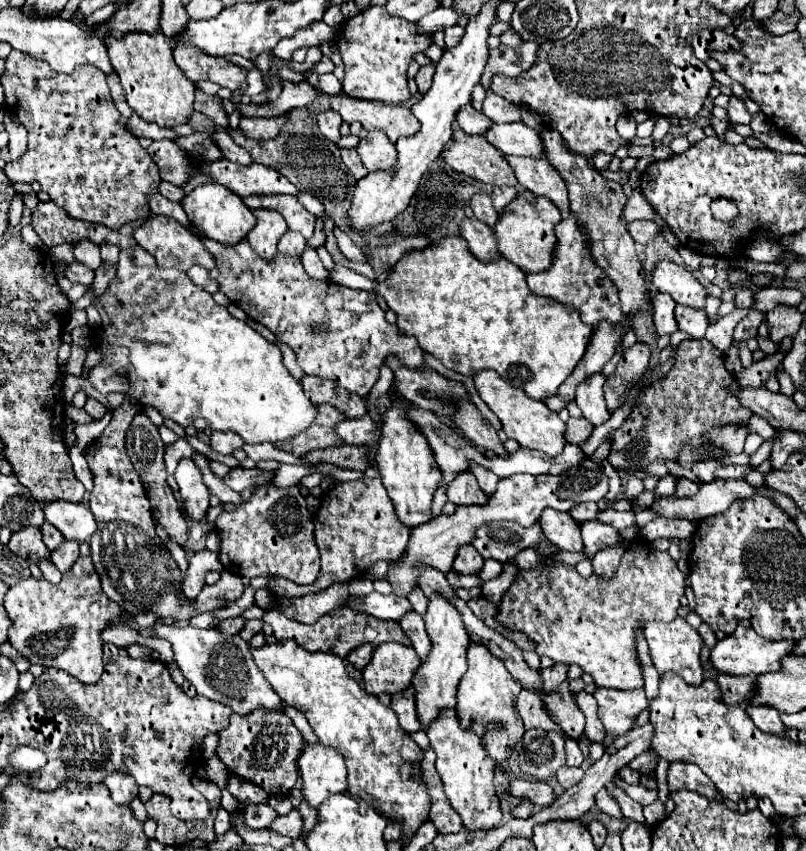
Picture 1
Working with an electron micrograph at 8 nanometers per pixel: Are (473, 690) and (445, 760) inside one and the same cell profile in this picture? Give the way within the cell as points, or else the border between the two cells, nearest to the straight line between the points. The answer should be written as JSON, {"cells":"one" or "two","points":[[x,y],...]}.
{"cells":"two","points":[[455,708],[462,727],[472,728],[473,732],[483,736],[487,754],[499,766]]}

